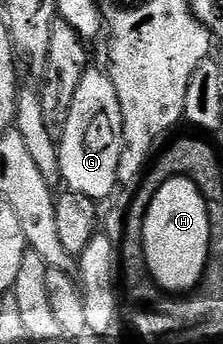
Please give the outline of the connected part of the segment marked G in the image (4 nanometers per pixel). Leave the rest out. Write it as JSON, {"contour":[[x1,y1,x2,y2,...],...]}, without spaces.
{"contour":[[89,68,82,76,82,84,78,84,78,92,74,92,74,104,70,104,64,135,58,139,63,185,97,200,110,197,118,190,116,177,123,143,118,92,114,92,114,84,103,69]]}

